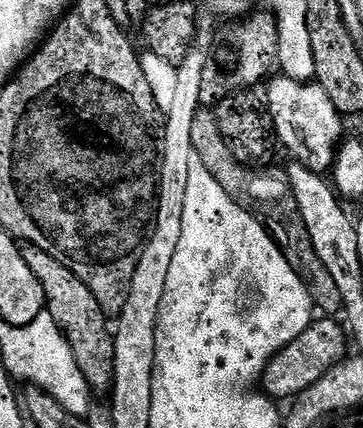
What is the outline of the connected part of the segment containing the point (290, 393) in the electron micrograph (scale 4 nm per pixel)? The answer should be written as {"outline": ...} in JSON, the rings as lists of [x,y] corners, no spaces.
{"outline":[[[314,319],[309,328],[303,330],[303,334],[299,334],[299,338],[292,340],[286,348],[279,350],[279,354],[275,354],[275,358],[271,358],[271,362],[265,367],[263,377],[263,388],[265,384],[267,395],[274,396],[277,400],[292,401],[302,392],[313,388],[315,382],[319,382],[335,365],[346,359],[345,336],[347,340],[347,332],[342,325],[341,329],[333,320],[336,319]]]}

